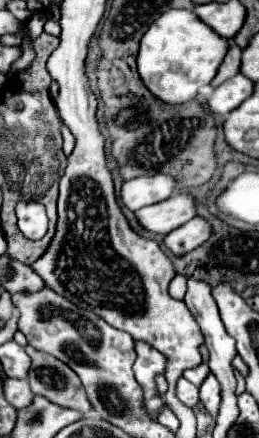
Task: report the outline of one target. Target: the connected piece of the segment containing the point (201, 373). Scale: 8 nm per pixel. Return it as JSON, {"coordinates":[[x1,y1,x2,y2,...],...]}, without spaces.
{"coordinates":[[204,343,200,346,200,352,203,356,203,363,197,366,197,368,191,368,191,370,185,370,183,372,183,377,195,384,195,386,201,386,203,380,207,378,207,374,210,373,208,367,209,352]]}

